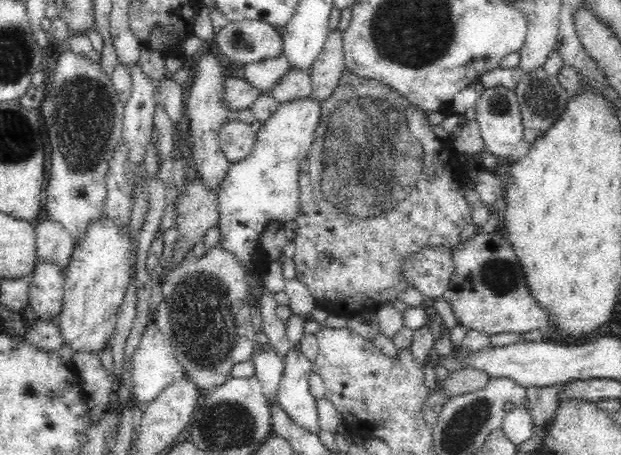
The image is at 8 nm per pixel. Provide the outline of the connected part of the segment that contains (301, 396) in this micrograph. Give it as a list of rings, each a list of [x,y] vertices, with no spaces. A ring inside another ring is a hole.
[[[291,315],[290,320],[286,323],[286,336],[290,348],[284,358],[284,372],[277,390],[277,401],[290,418],[298,425],[304,428],[313,436],[319,435],[321,426],[319,425],[319,416],[317,413],[317,400],[310,394],[308,389],[309,376],[313,373],[311,362],[299,348],[299,342],[303,335],[303,323],[305,318]]]

